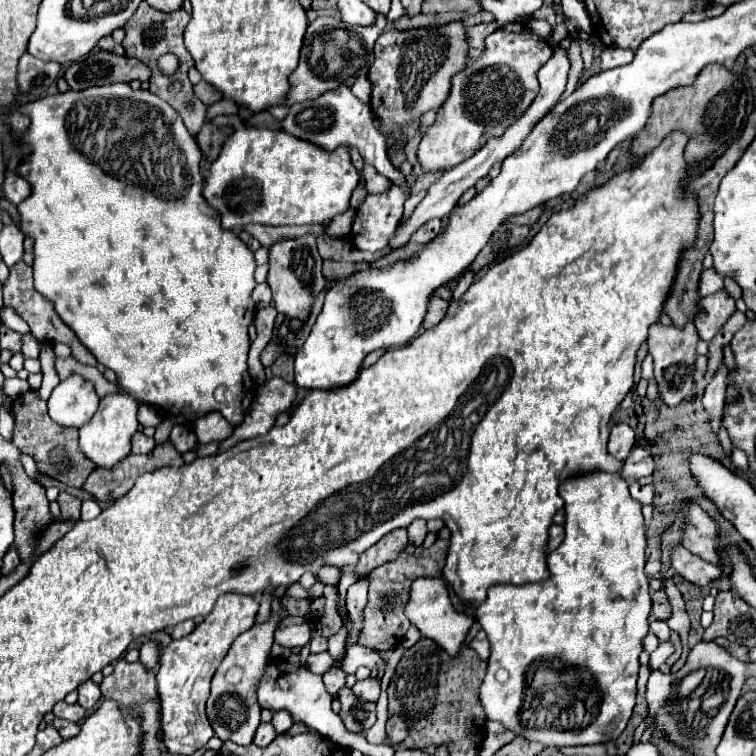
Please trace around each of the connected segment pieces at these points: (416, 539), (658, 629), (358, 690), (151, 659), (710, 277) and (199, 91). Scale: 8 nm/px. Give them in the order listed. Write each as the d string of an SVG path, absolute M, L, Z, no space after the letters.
M414 520L408 528L408 540L418 548L418 546L422 546L422 542L424 542L424 538L426 538L426 522L424 520Z
M652 620L650 630L658 636L660 642L665 642L670 638L670 629L665 621Z
M366 678L366 680L360 680L352 686L352 692L366 700L366 702L376 702L378 696L380 696L380 680L378 678Z
M150 638L148 642L144 642L142 644L142 648L140 648L140 660L142 660L142 664L148 668L148 670L154 670L156 666L158 666L158 656L160 656L160 652L156 650L156 640L154 638Z
M708 268L700 274L700 284L698 284L698 294L700 297L706 297L712 292L718 292L724 288L724 278L714 270L714 268Z
M198 82L198 84L194 86L194 94L196 94L206 106L218 102L218 92L216 92L208 82Z

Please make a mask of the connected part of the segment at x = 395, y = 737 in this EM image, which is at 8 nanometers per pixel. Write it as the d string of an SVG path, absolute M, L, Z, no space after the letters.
M402 718L388 720L388 736L392 736L392 742L402 742L406 738L406 724Z

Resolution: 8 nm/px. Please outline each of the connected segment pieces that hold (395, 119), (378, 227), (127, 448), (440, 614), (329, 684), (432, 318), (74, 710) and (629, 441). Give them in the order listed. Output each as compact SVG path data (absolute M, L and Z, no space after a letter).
M450 22L442 26L428 26L428 28L412 28L412 30L386 30L380 34L376 46L374 46L374 64L368 72L368 80L372 84L372 112L380 120L382 130L392 138L392 146L388 148L388 154L396 154L398 148L406 146L410 138L416 136L420 128L420 118L430 110L440 110L446 98L450 96L452 88L452 76L464 70L470 62L468 50L468 36L466 36L466 24L464 22Z
M392 186L388 194L372 196L358 208L352 224L352 244L358 250L378 252L384 250L394 238L402 218L404 194L398 186Z
M108 394L100 400L94 418L80 428L80 450L94 462L96 468L114 468L132 452L132 436L138 430L138 402L128 394Z
M416 578L410 588L410 600L406 604L406 616L408 620L420 630L422 636L434 638L448 654L456 654L458 646L462 644L462 638L468 634L474 618L466 614L458 614L452 608L452 602L448 598L448 590L444 580L438 578Z
M336 662L334 668L330 672L326 672L326 676L324 676L324 686L326 686L328 694L334 696L340 688L344 688L344 680L346 680L346 674L340 672L340 664Z
M436 296L430 298L428 300L428 310L426 310L426 316L424 316L424 322L422 322L422 330L432 328L434 322L446 314L446 308L448 308L448 302L446 300L436 298Z
M58 702L54 706L54 716L70 720L70 722L82 722L86 718L86 710L80 704L66 704L66 702Z
M614 424L610 430L608 452L618 460L626 460L634 442L634 430L628 424Z

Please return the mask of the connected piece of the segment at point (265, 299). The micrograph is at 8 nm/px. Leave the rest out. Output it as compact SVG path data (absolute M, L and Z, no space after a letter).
M258 284L258 286L254 288L252 298L254 298L254 302L256 302L258 308L268 306L268 304L270 304L270 288L264 288L264 284Z

